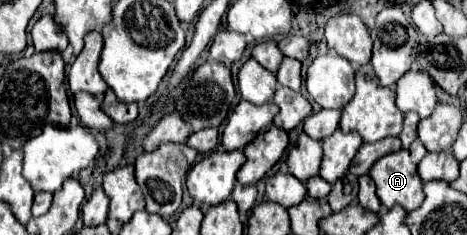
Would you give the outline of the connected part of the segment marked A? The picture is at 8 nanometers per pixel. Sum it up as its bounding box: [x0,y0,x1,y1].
[368,140,426,212]

